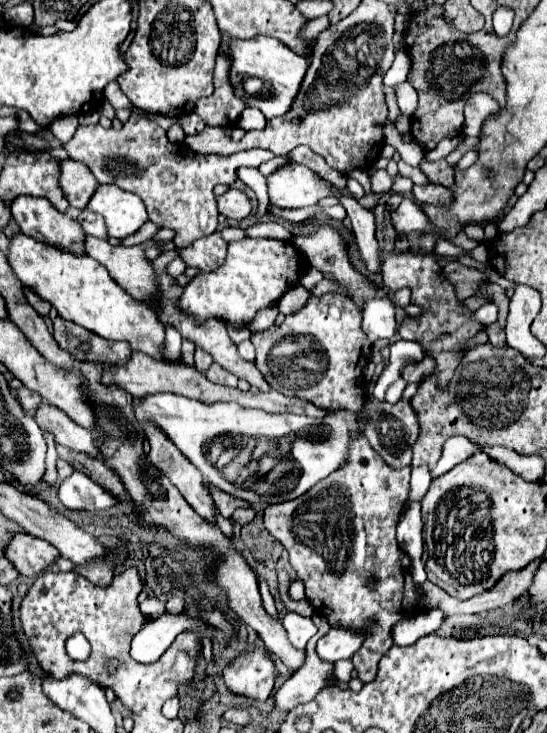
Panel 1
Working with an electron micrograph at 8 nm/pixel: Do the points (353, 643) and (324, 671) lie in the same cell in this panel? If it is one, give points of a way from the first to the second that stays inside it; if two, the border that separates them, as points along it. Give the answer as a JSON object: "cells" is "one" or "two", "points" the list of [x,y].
{"cells":"two","points":[[331,627],[330,631],[318,640],[316,652],[324,662],[334,663]]}

